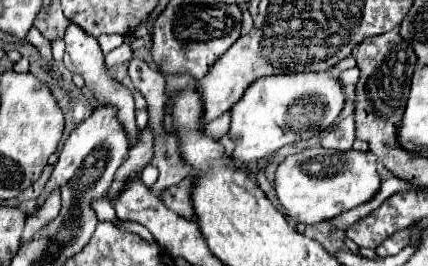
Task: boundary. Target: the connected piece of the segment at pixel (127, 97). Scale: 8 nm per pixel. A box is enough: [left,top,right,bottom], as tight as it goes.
[63,24,141,142]

